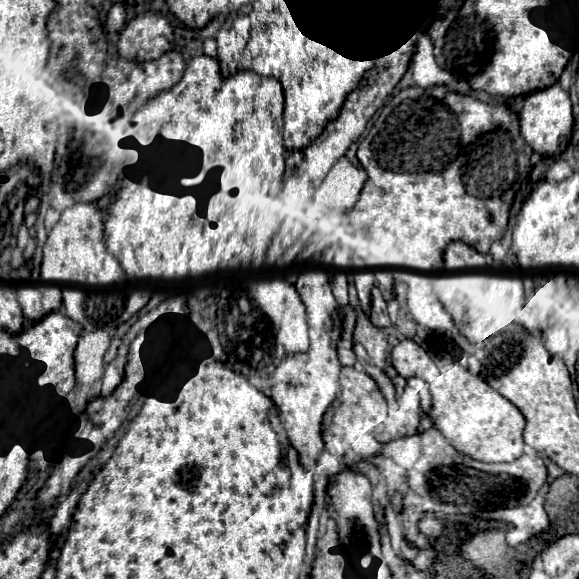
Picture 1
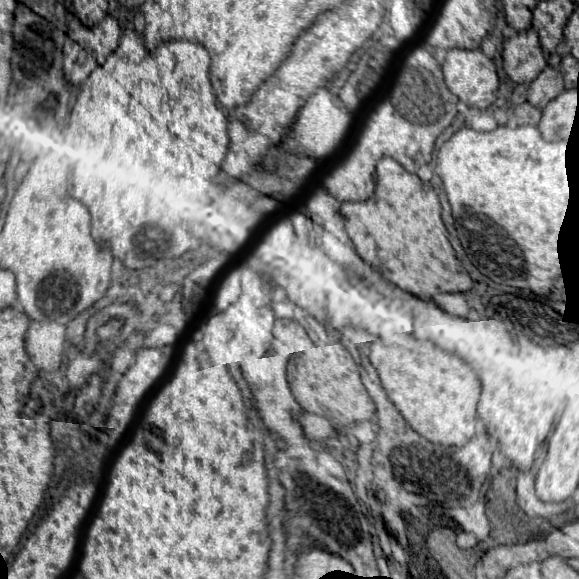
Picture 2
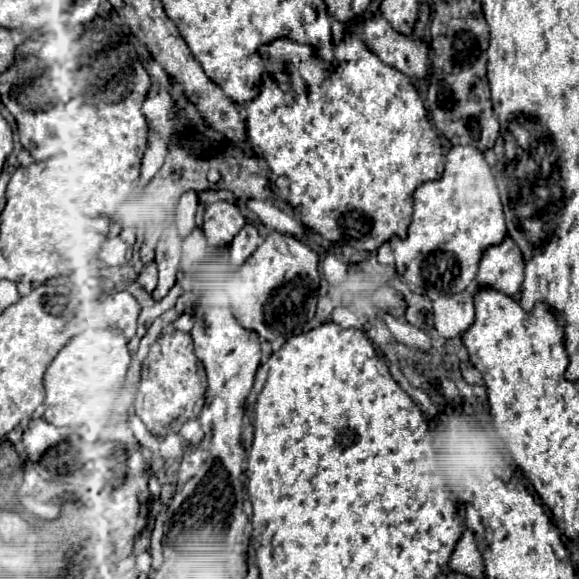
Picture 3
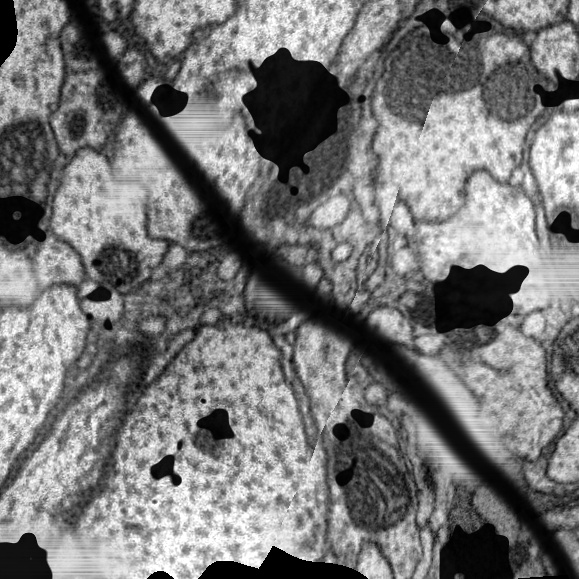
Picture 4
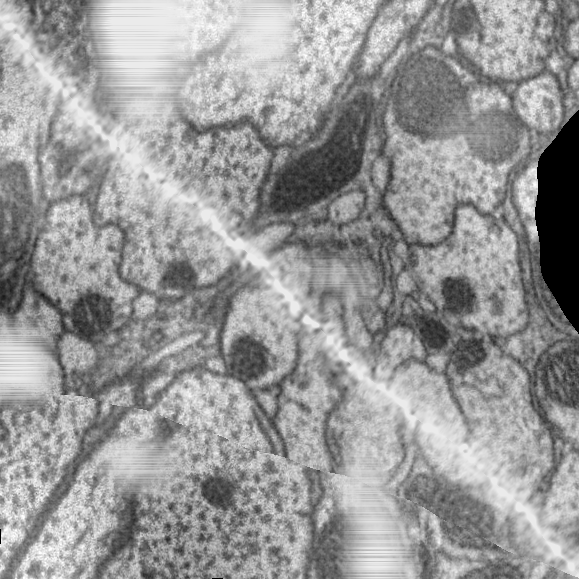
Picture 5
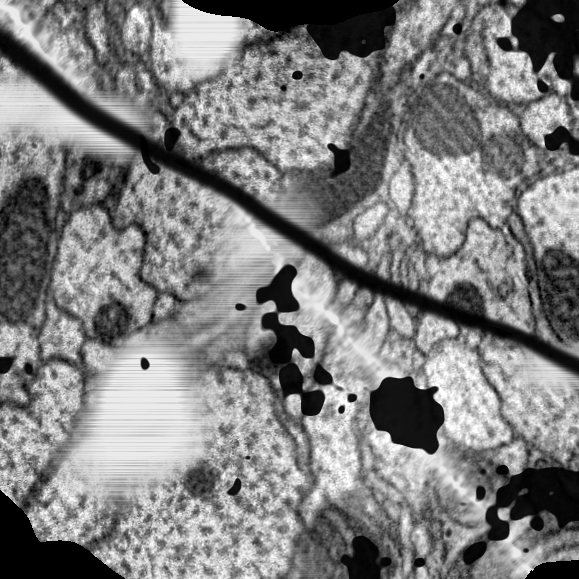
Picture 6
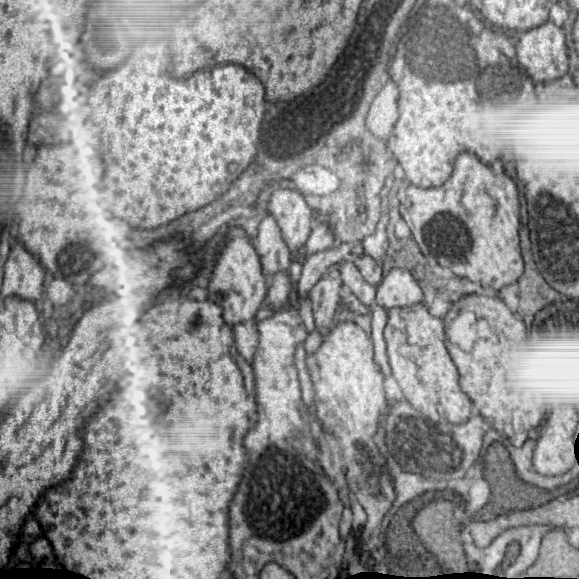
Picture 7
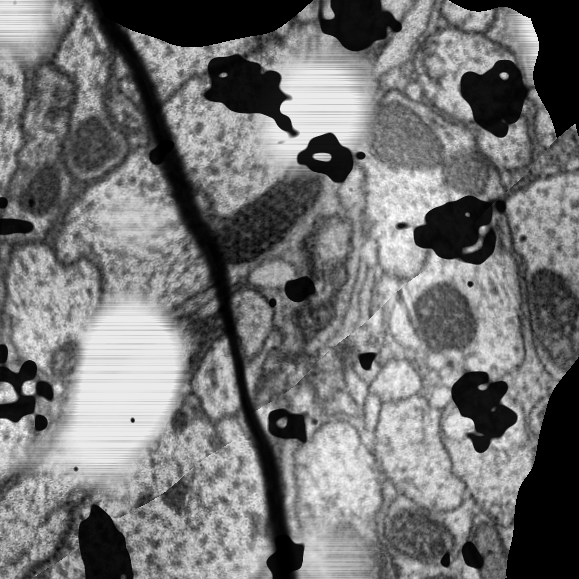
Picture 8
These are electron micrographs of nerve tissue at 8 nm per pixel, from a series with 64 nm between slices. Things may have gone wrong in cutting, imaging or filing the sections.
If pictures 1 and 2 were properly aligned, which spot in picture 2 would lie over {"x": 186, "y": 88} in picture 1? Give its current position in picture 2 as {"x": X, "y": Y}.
{"x": 123, "y": 52}

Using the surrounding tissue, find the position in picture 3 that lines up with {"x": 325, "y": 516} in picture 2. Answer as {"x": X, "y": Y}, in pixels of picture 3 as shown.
{"x": 205, "y": 519}

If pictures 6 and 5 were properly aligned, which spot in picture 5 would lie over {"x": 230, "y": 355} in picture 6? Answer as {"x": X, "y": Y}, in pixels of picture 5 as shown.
{"x": 211, "y": 362}

